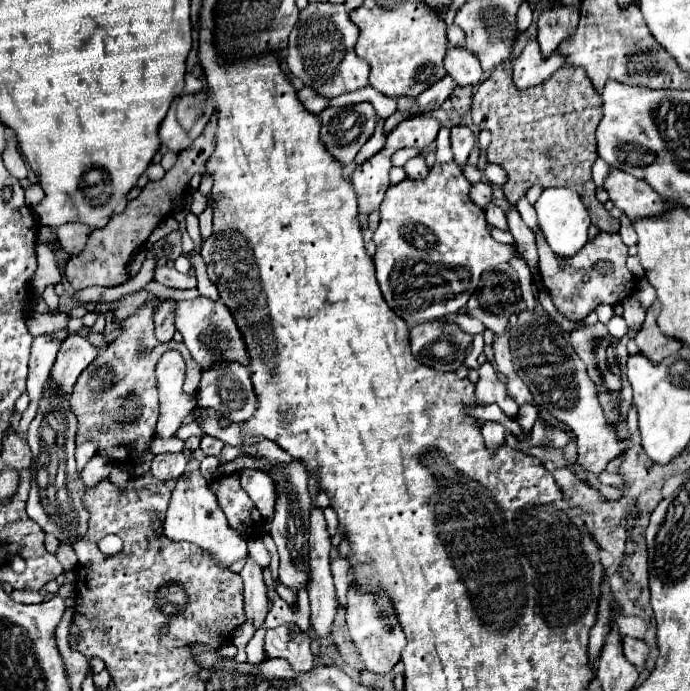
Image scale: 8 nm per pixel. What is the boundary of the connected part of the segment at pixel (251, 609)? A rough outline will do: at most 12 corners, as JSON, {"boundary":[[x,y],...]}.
{"boundary":[[249,557],[243,579],[245,615],[261,629],[267,615],[263,567]]}

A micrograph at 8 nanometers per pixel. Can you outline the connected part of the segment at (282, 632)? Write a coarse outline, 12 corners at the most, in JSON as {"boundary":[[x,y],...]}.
{"boundary":[[289,624],[268,629],[265,655],[301,673],[313,667],[311,639]]}

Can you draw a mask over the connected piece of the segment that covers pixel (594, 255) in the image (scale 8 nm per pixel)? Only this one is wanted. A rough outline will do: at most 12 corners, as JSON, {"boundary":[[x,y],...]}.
{"boundary":[[539,231],[539,273],[569,321],[635,289],[627,245],[599,233],[557,257]]}

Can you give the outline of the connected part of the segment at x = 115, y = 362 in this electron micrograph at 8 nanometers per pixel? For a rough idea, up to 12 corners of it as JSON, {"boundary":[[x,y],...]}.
{"boundary":[[151,295],[75,383],[77,443],[107,429],[145,449],[159,401],[155,365],[183,349],[185,385],[201,373],[185,343],[153,335]]}

